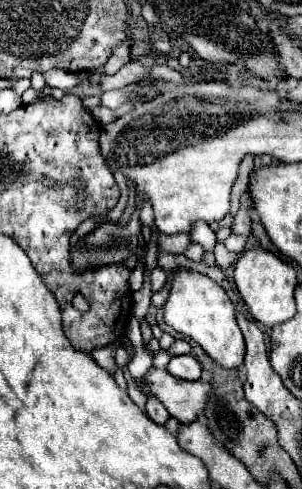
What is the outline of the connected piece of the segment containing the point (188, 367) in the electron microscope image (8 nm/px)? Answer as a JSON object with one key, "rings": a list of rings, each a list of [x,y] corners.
{"rings":[[[178,355],[178,357],[170,359],[168,373],[172,373],[178,379],[194,381],[194,379],[200,379],[202,367],[200,367],[200,363],[198,363],[198,359],[194,355]]]}

